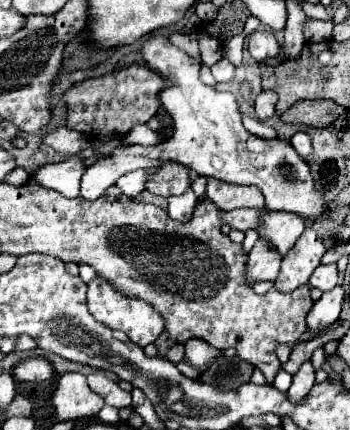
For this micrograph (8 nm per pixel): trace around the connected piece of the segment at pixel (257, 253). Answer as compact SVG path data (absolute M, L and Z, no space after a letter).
M257 240L257 244L253 246L253 250L249 254L249 260L247 260L245 278L249 284L255 284L259 280L275 282L279 264L281 264L281 256L277 256L277 252L269 252L269 248L265 248L265 244L261 244L261 240Z

